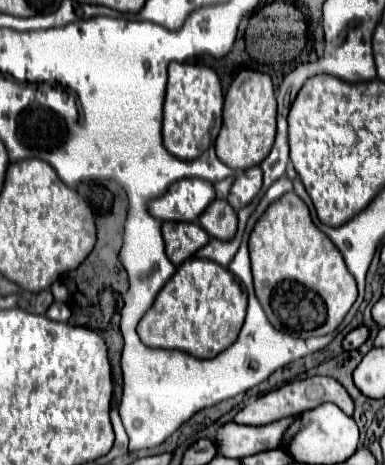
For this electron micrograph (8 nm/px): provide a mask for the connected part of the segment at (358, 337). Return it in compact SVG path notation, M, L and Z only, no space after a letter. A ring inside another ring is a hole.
M361 326L361 328L353 330L353 332L345 338L345 344L347 344L349 348L359 348L359 346L367 340L367 336L369 336L369 330L367 330L365 326Z

